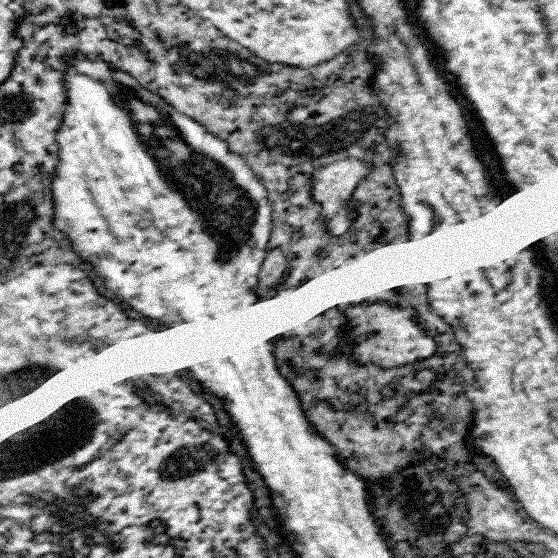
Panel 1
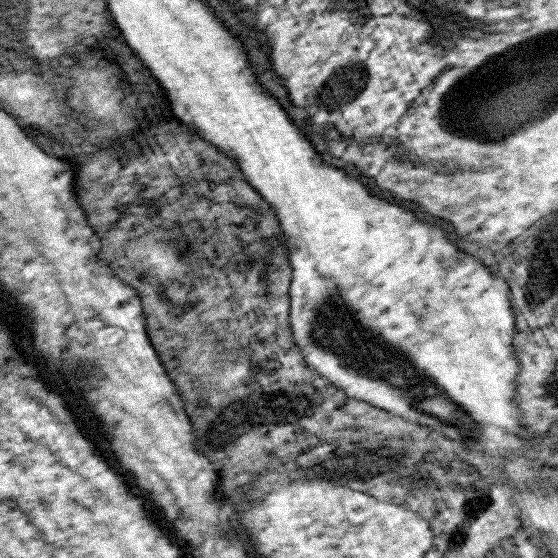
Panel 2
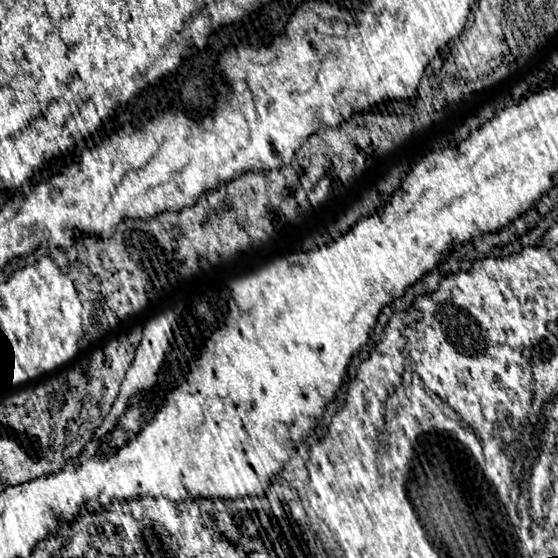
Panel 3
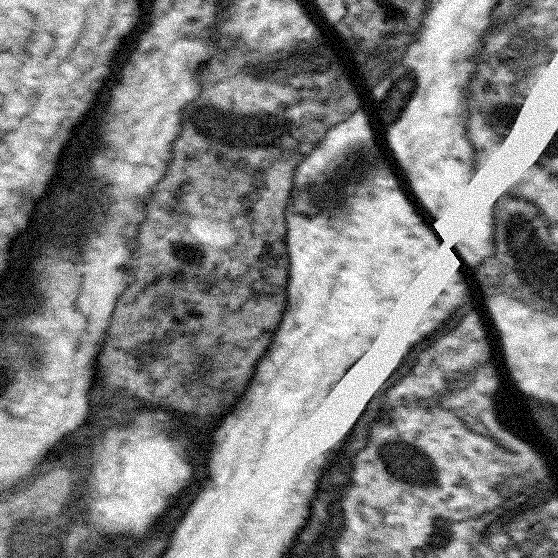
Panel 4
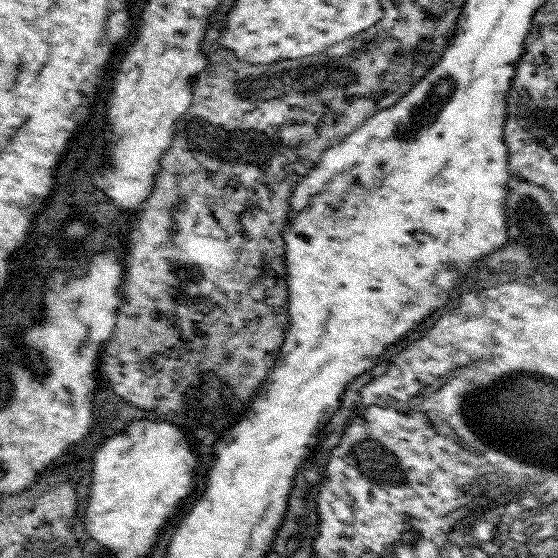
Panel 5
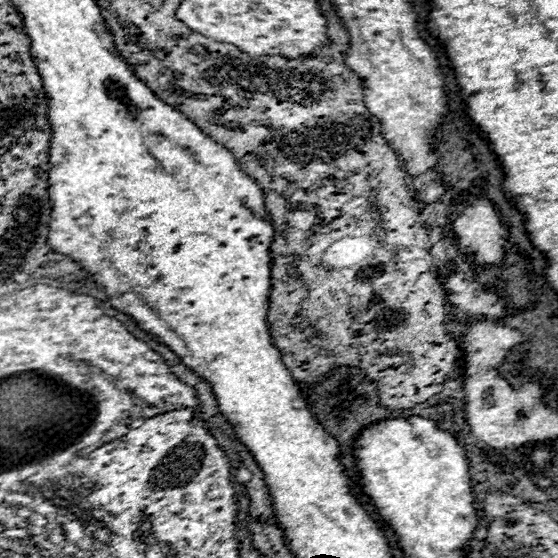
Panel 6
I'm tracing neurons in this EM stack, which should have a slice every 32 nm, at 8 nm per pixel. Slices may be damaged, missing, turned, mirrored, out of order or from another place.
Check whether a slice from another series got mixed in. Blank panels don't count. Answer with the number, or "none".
none

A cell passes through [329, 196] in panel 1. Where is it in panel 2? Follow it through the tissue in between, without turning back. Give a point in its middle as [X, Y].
[235, 371]

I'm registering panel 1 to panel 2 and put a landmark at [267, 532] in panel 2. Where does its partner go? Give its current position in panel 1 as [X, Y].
[331, 19]

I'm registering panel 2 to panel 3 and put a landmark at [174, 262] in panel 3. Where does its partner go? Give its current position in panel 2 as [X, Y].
[233, 405]

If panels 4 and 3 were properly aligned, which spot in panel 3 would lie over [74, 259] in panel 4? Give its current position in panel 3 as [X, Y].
[249, 95]

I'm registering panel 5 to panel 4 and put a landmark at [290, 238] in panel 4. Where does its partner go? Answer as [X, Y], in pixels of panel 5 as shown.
[289, 259]

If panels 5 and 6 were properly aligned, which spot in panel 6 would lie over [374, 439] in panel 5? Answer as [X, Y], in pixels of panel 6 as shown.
[183, 439]

